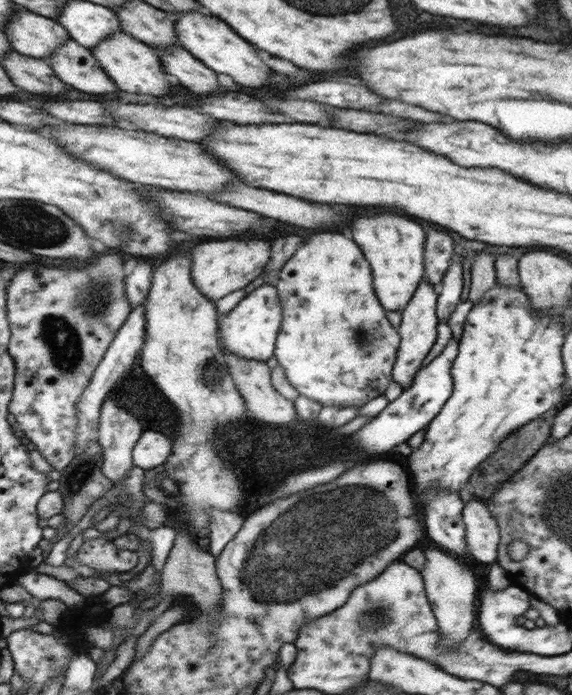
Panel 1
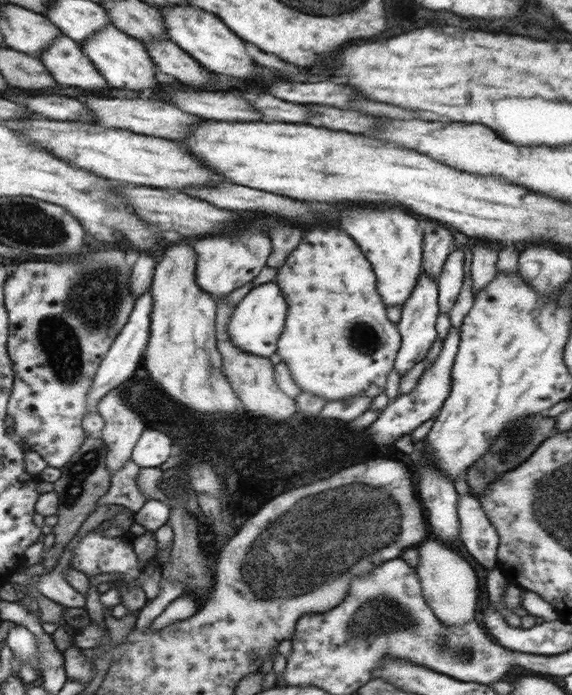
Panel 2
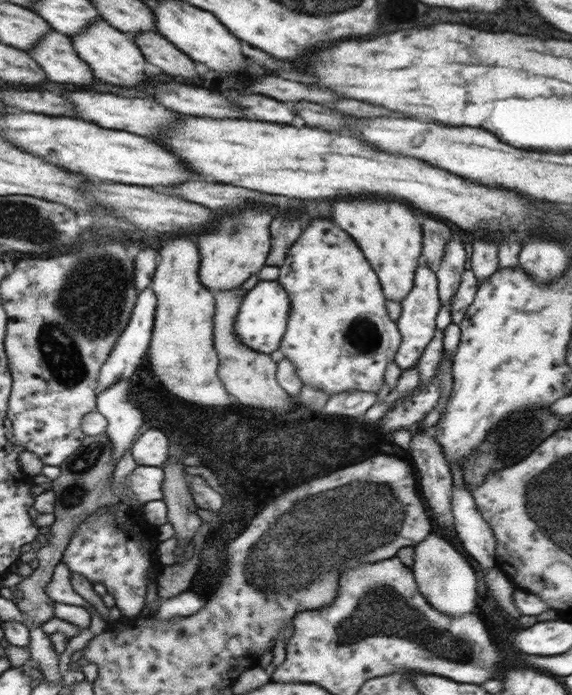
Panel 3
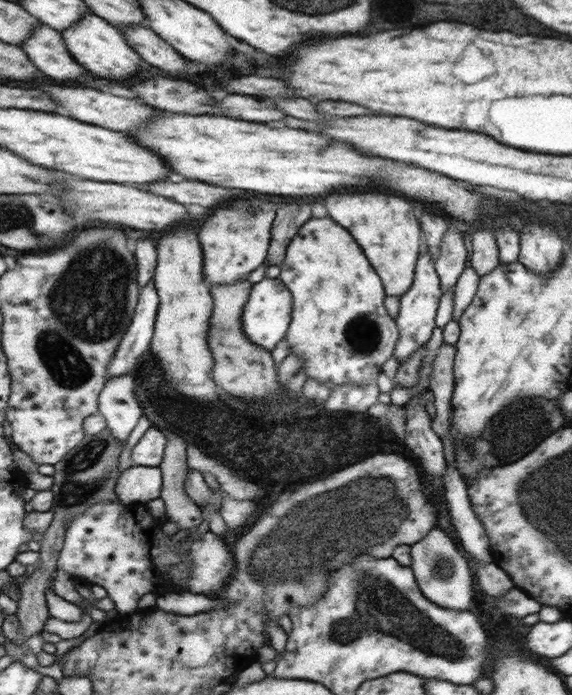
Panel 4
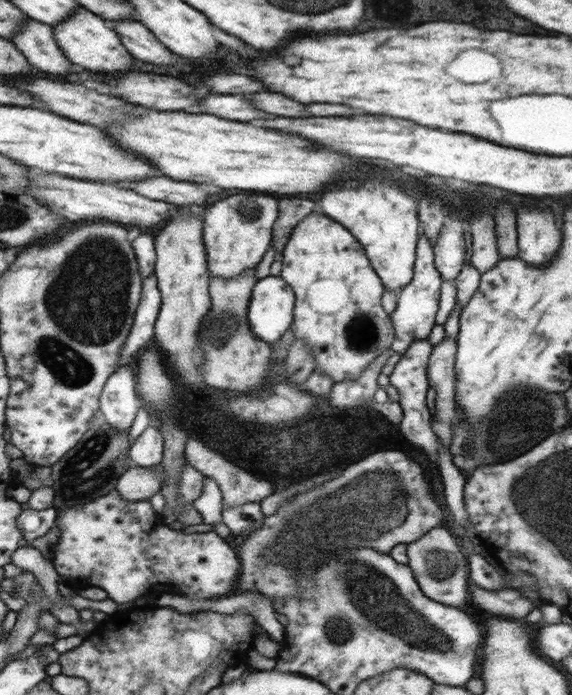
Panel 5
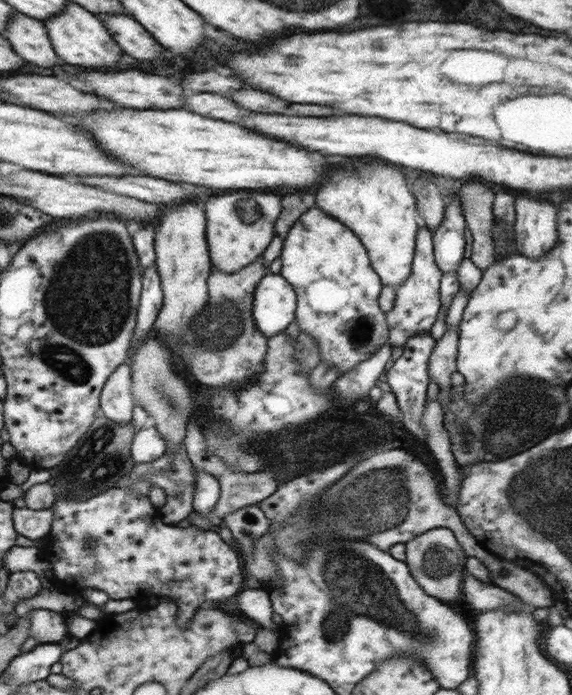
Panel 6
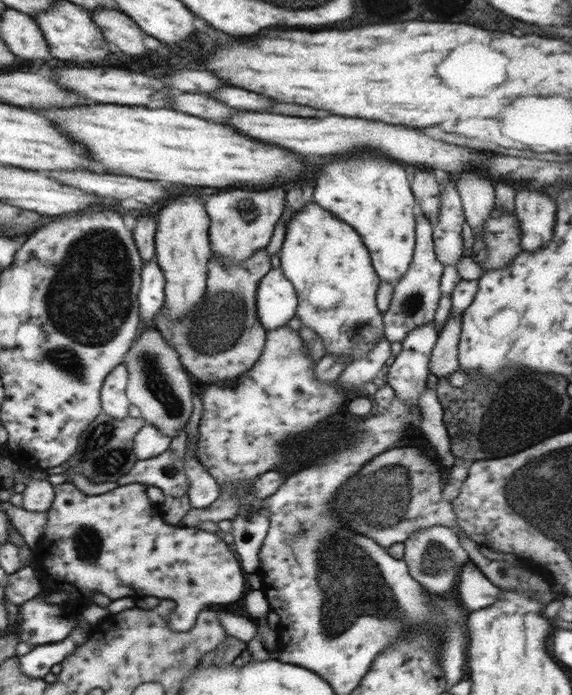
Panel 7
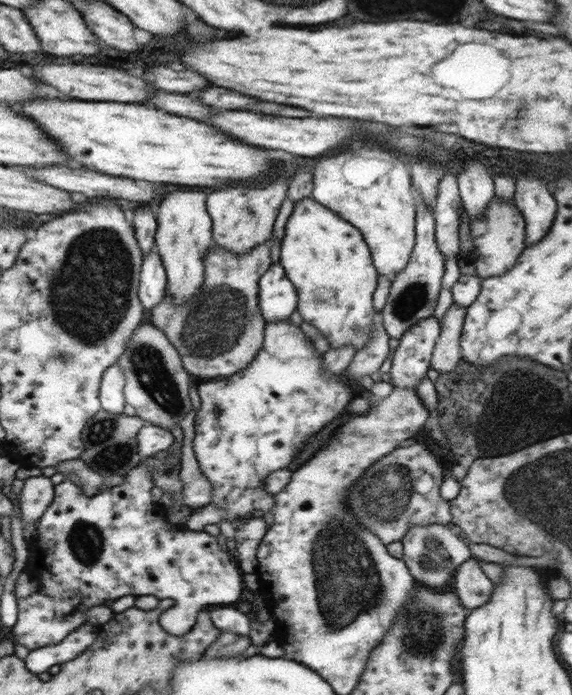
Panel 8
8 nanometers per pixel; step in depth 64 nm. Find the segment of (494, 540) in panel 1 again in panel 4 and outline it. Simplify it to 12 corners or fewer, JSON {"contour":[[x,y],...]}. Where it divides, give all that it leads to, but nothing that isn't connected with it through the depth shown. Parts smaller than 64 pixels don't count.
{"contour":[[443,476],[452,524],[472,557],[492,563],[488,535],[472,510],[468,481]]}

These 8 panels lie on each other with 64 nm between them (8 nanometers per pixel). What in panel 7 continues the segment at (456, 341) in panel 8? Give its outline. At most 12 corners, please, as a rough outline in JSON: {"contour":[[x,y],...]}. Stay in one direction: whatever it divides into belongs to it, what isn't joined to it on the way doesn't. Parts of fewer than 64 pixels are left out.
{"contour":[[450,313],[430,356],[439,379],[459,369],[462,314]]}

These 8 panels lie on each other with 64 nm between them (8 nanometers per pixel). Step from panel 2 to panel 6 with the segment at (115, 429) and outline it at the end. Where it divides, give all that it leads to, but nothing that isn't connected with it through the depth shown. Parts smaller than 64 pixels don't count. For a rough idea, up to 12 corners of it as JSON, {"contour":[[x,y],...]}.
{"contour":[[131,369],[110,374],[100,395],[102,416],[132,421]]}

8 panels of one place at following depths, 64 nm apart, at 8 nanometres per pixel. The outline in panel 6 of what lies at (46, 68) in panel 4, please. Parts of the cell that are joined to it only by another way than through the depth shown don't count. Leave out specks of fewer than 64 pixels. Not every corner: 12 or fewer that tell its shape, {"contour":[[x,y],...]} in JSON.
{"contour":[[16,11],[6,26],[16,54],[36,66],[62,64],[40,20]]}

